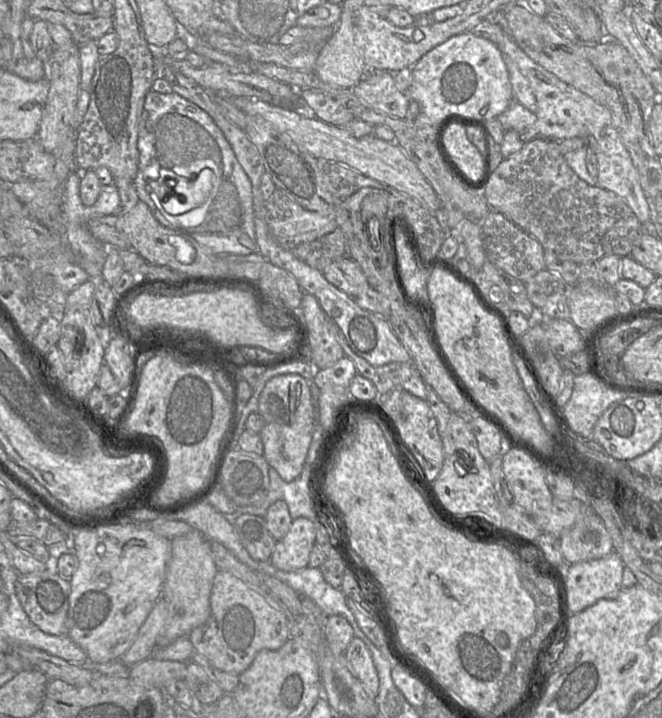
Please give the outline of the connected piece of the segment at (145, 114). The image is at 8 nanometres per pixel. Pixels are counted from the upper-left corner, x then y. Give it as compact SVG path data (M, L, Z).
M150 90L144 101L139 122L138 136L139 170L133 181L139 200L143 201L150 211L158 211L175 228L185 230L200 245L218 255L250 255L259 252L254 225L253 193L251 182L238 163L235 154L212 117L196 104L184 99L176 93L160 94Z

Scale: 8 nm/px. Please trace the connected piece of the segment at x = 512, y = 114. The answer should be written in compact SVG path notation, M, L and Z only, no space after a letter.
M514 101L497 119L503 129L513 131L520 141L528 143L538 137L536 115Z

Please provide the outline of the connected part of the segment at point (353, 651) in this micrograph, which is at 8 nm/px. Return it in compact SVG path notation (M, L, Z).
M353 637L344 656L349 667L362 683L365 692L374 700L378 694L379 679L371 653L365 643Z

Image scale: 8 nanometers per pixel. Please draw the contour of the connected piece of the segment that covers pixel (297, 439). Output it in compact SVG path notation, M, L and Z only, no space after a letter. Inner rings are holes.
M281 374L272 377L259 396L258 413L264 420L264 426L259 432L263 443L263 457L284 481L291 482L302 471L313 437L315 407L310 391L310 381L298 374Z

